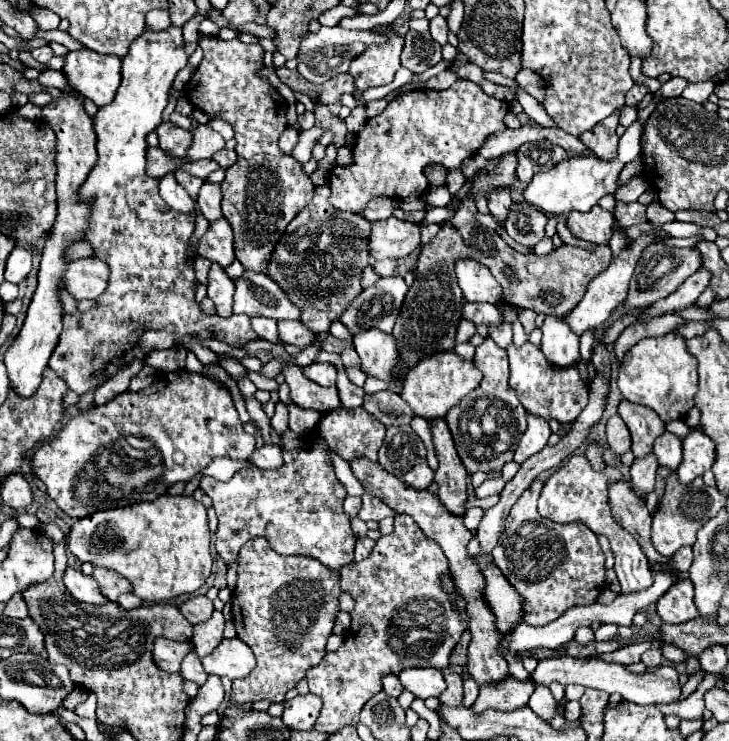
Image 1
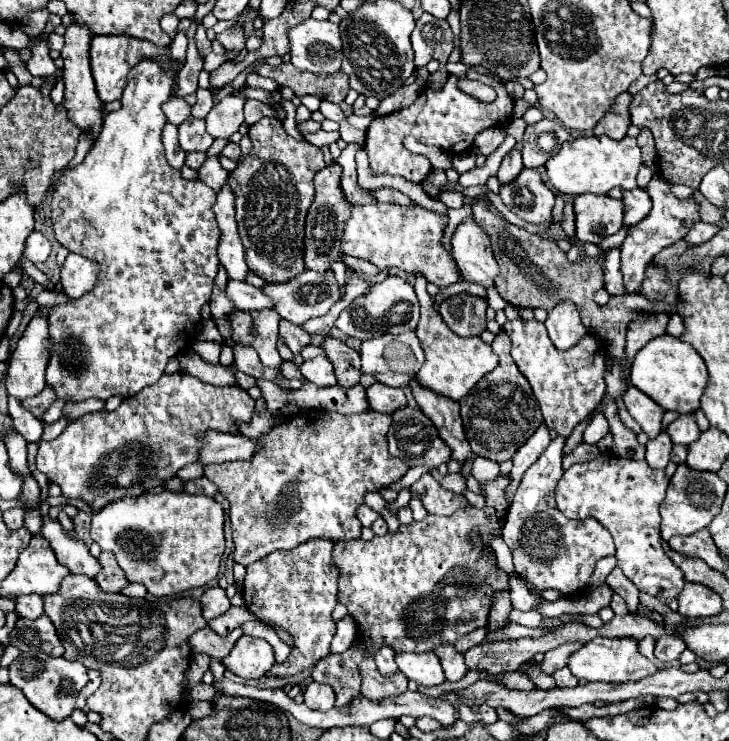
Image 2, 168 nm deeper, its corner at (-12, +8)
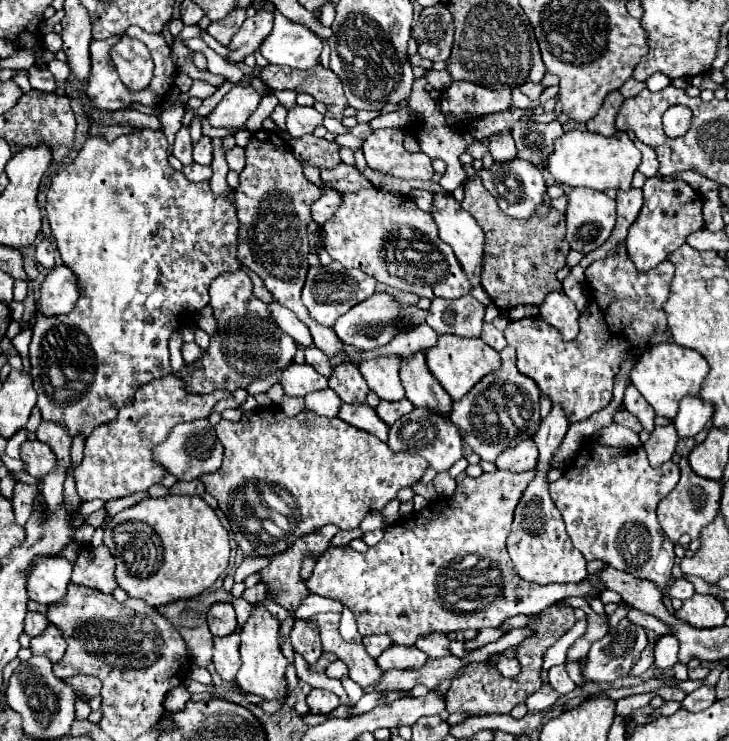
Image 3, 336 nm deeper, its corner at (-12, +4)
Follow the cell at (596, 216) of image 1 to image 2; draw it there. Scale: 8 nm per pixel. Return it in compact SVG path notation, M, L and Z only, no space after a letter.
M582 193L574 199L576 239L598 245L622 227L622 201L608 195Z

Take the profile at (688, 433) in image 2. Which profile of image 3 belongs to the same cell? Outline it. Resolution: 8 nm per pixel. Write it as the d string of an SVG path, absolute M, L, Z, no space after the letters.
M686 397L680 405L678 417L672 421L676 425L678 437L694 437L698 435L712 417L712 407L706 405L700 397Z

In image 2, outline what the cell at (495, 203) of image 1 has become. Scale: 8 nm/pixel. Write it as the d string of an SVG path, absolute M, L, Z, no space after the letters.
M512 149L500 163L500 169L498 169L498 179L500 183L510 183L520 171L524 169L522 165L522 157L520 157L520 151L518 149Z

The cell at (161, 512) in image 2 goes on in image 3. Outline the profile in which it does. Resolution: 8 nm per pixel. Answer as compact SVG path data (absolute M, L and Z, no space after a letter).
M198 495L148 497L116 513L104 527L104 545L116 559L118 585L152 607L200 595L220 577L230 559L228 531Z

